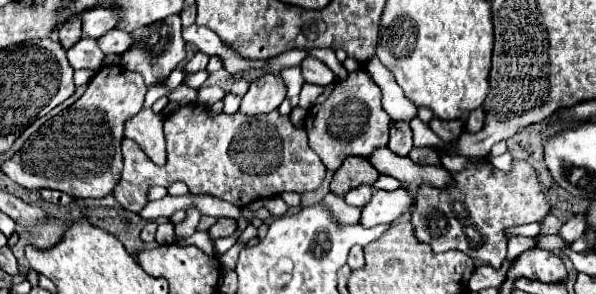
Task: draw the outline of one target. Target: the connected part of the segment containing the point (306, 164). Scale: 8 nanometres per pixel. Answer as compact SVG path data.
M189 103L189 105L179 105L169 117L165 117L165 141L167 141L167 163L163 167L157 167L151 163L151 159L141 151L141 147L135 141L125 139L121 143L123 149L123 173L113 189L113 197L121 203L123 209L139 213L145 203L147 203L147 189L153 185L169 187L175 181L183 181L189 187L189 193L193 195L213 195L217 199L223 199L235 207L247 207L249 203L257 199L267 199L275 195L265 195L265 193L305 193L305 191L315 191L323 177L325 177L325 165L313 153L313 149L307 145L307 133L303 129L297 129L289 117L283 117L279 111L271 111L267 115L255 115L249 117L241 111L227 115L209 115L209 109L203 107L201 103Z

